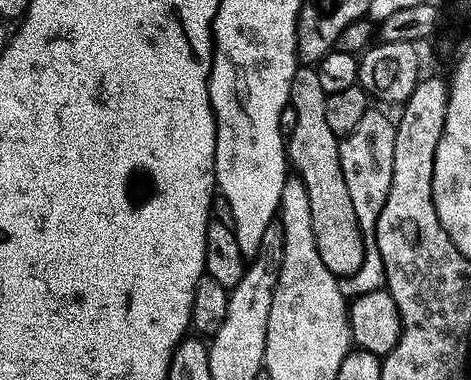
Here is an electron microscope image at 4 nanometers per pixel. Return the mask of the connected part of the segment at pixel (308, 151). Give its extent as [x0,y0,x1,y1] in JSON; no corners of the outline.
[286,68,386,284]

